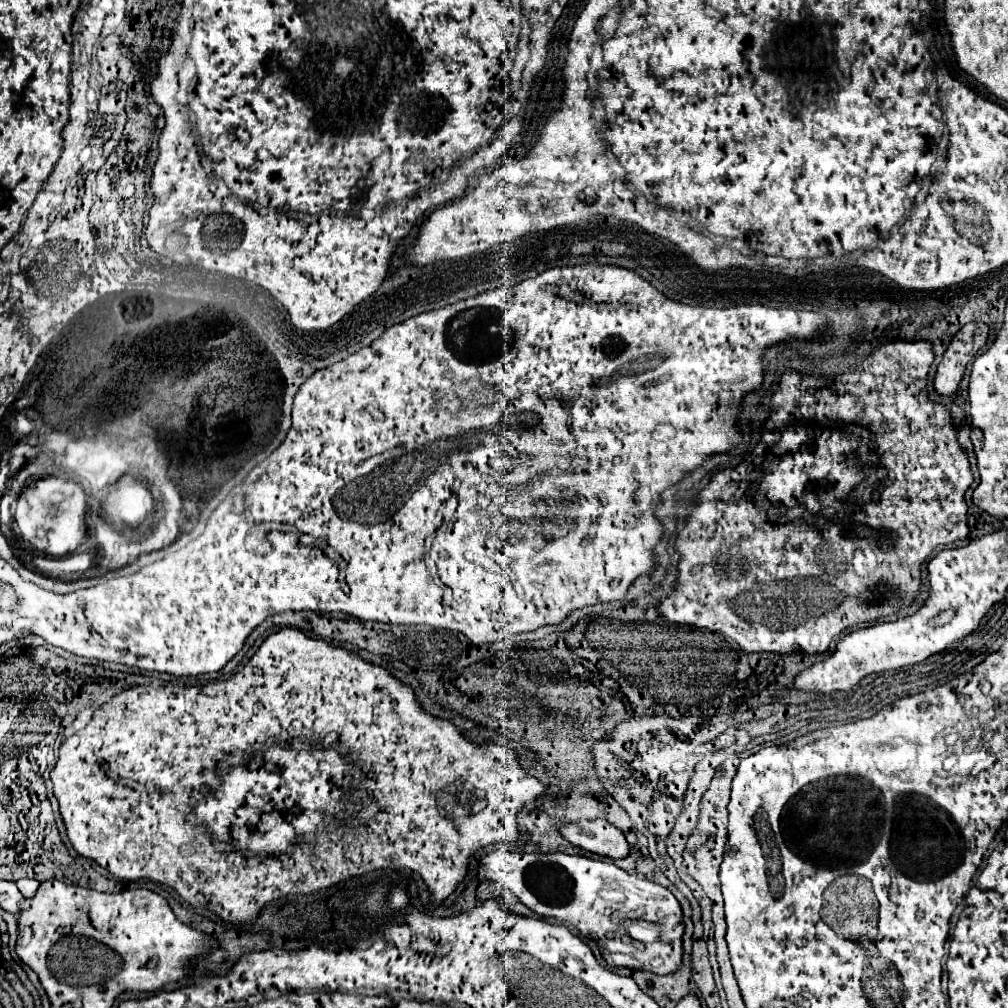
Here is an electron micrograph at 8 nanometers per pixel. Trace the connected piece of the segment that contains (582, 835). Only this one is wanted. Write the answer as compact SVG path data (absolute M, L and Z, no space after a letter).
M584 820L580 824L562 824L560 832L572 844L610 858L628 856L630 848L624 834L604 820Z

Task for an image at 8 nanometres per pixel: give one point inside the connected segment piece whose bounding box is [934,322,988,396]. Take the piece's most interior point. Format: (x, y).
(967, 344)

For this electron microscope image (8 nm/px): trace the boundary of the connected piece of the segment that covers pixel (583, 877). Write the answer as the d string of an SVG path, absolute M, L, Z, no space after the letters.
M498 850L496 856L494 856L494 862L492 862L492 870L494 870L494 874L496 874L496 880L498 880L504 888L508 888L508 890L510 890L524 906L528 906L532 912L536 912L536 914L540 914L540 916L546 916L546 918L556 918L556 920L560 920L560 922L564 922L564 924L570 924L570 926L574 926L582 936L588 936L588 938L594 938L594 936L596 936L599 940L595 941L600 943L598 946L600 946L602 950L604 950L604 948L610 950L610 946L612 946L612 940L601 942L601 940L607 938L604 932L606 932L606 930L608 930L608 932L616 932L616 928L620 928L622 922L628 920L628 918L632 918L632 920L648 920L648 922L660 924L660 926L662 926L662 930L660 930L660 940L664 942L664 958L658 956L656 960L652 960L652 964L646 964L646 970L650 970L650 972L654 972L654 974L672 974L672 972L678 968L678 964L680 964L680 960L682 960L682 932L684 932L682 908L680 908L680 902L674 898L674 894L672 894L670 890L662 888L660 884L654 884L654 882L650 882L650 880L644 880L644 878L638 878L638 876L634 876L634 874L628 874L626 870L614 866L612 862L592 860L592 858L586 858L586 856L568 856L568 854L564 854L564 852L552 852L552 854L520 854L520 852Z

